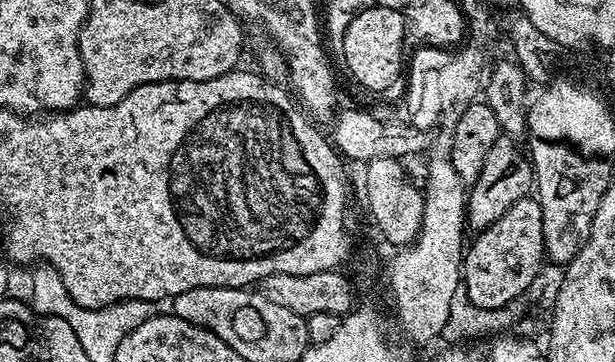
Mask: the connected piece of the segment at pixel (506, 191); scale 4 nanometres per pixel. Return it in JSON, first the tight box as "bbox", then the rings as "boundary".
{"bbox":[466,134,534,233],"boundary":[[[501,134],[498,142],[490,146],[490,154],[486,154],[486,162],[482,162],[482,174],[467,189],[466,192],[466,224],[473,233],[483,232],[495,220],[502,218],[514,202],[525,199],[533,191],[534,173],[532,161],[522,151],[515,139]]]}

